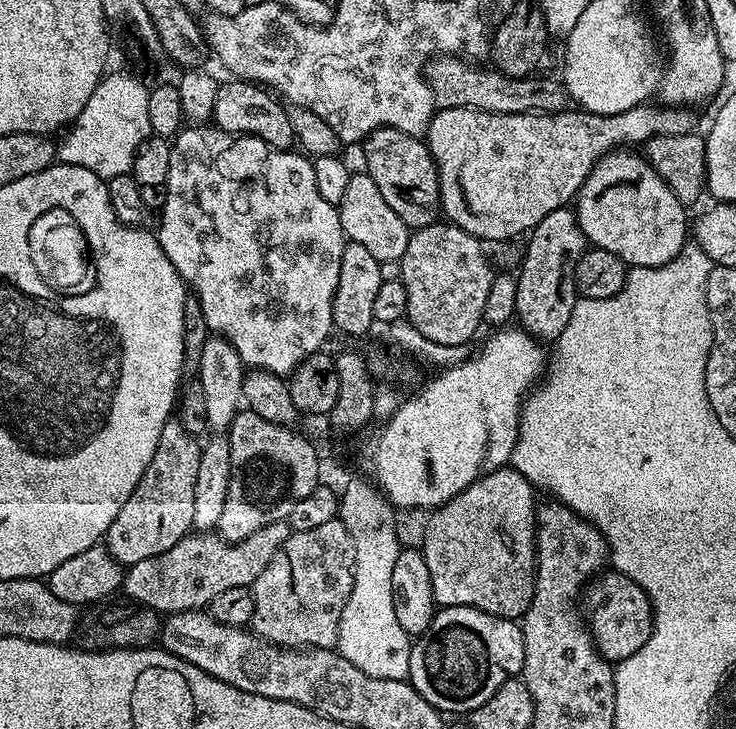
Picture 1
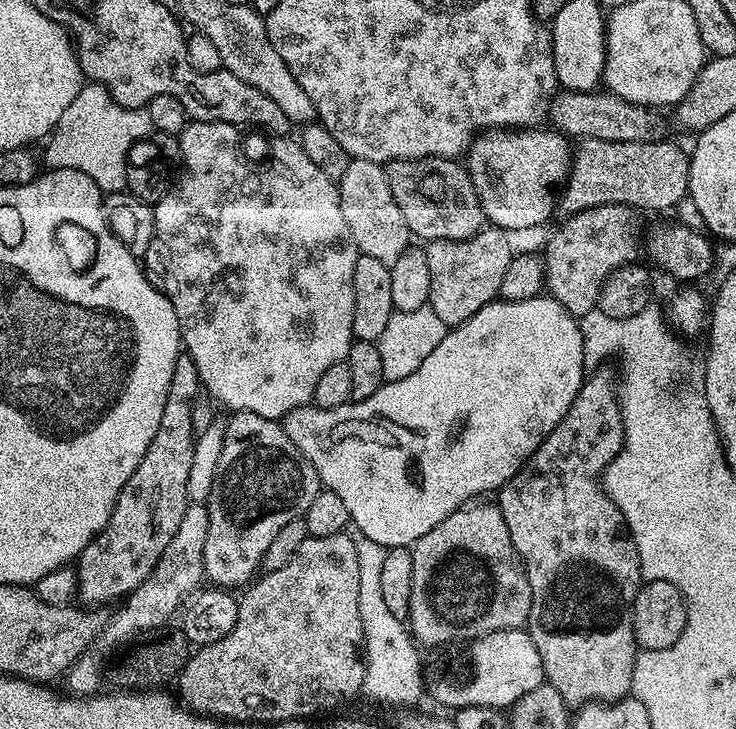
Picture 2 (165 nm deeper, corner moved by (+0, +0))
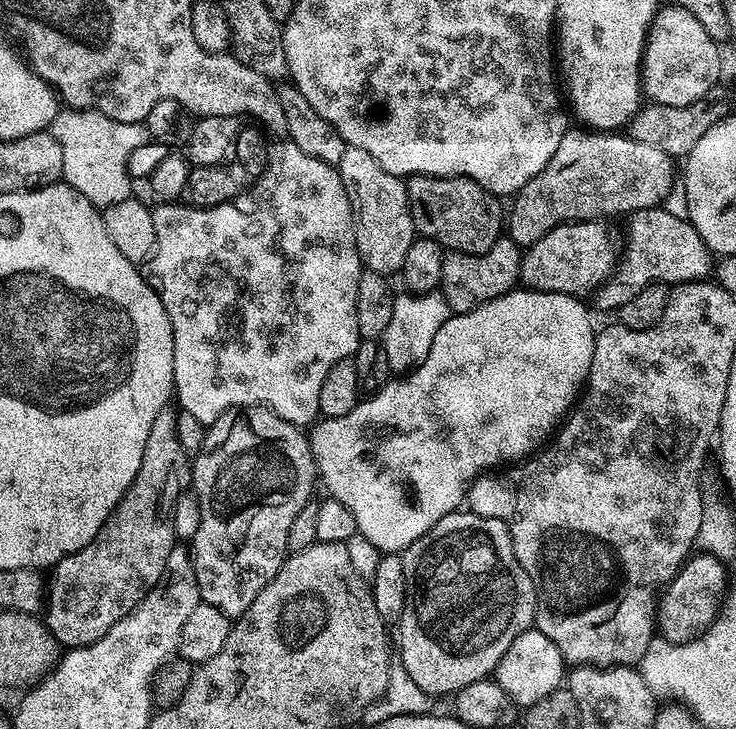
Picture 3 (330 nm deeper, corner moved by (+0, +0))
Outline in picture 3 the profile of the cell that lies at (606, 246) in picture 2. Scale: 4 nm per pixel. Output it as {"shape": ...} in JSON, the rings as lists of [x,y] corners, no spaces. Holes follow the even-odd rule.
{"shape":[[[663,206],[643,208],[631,213],[628,220],[628,249],[624,261],[595,289],[596,304],[611,313],[628,302],[648,284],[675,286],[688,280],[703,280],[713,271],[714,256],[702,242],[698,230],[690,221],[674,218]]]}

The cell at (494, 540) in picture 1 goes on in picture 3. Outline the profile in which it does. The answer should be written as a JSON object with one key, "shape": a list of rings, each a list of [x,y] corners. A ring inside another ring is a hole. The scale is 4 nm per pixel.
{"shape":[[[457,510],[446,514],[421,540],[404,549],[402,559],[408,593],[398,621],[399,663],[406,674],[433,698],[443,692],[455,694],[470,682],[491,677],[502,654],[510,650],[510,642],[529,631],[536,619],[536,587],[514,554],[508,527],[487,514]]]}

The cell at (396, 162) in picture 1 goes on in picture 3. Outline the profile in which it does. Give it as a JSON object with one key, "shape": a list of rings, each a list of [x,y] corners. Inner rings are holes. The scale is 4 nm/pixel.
{"shape":[[[409,176],[406,183],[412,221],[417,233],[423,239],[438,242],[441,248],[448,252],[465,252],[466,254],[482,254],[490,250],[490,246],[494,246],[496,240],[501,239],[501,201],[482,186],[478,186],[478,182],[467,180],[464,176]]]}

